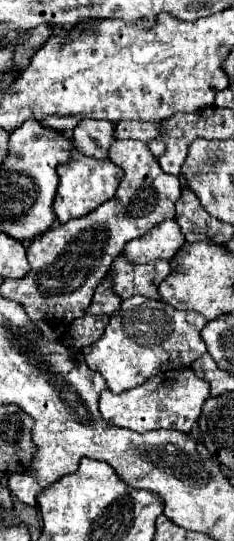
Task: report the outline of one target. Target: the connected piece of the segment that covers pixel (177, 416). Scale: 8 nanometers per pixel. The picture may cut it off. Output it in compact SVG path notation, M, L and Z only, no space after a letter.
M177 368L177 370L151 376L145 384L125 390L121 394L103 390L99 400L99 410L109 424L119 428L129 428L135 432L165 428L165 430L181 430L189 434L207 398L209 398L209 384L203 378L195 376L191 368Z

